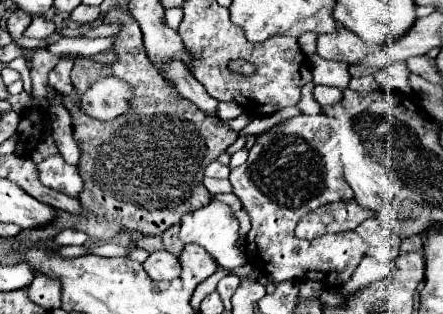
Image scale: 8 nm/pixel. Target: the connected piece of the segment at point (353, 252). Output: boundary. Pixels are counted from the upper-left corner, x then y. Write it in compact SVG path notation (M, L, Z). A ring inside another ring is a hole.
M297 115L257 135L249 159L231 169L233 195L239 197L251 219L245 249L255 269L269 273L277 283L283 279L313 279L339 287L359 265L367 245L356 231L321 236L315 241L295 237L295 227L309 211L337 201L351 201L353 191L343 177L337 141L339 121L327 115Z

